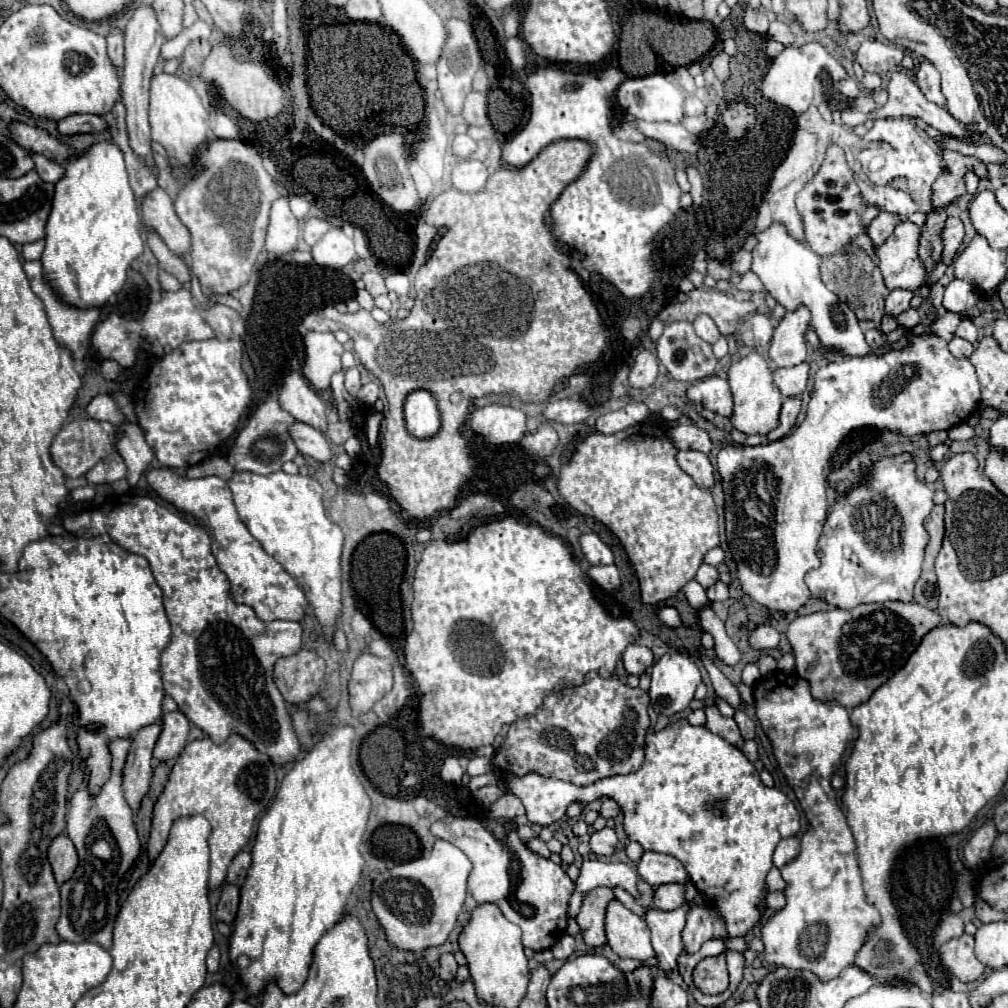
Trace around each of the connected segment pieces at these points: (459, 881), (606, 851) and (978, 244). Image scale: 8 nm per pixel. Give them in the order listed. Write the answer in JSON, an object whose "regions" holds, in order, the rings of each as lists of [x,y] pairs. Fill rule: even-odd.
{"regions":[[[[437,840],[427,856],[395,864],[391,870],[377,874],[371,890],[371,910],[391,946],[411,952],[441,946],[457,924],[467,894],[469,872],[471,860],[451,842]]],[[[603,828],[603,830],[591,834],[589,846],[597,856],[611,856],[617,846],[617,836],[611,828]]],[[[975,234],[969,246],[955,258],[953,266],[955,278],[971,282],[985,298],[991,298],[1007,276],[1005,252],[993,250],[979,234]]]]}

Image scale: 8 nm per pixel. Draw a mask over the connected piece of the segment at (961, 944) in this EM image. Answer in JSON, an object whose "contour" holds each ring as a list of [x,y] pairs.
{"contour":[[[969,934],[941,946],[941,964],[961,982],[975,982],[985,972],[985,966],[973,954],[973,936]]]}

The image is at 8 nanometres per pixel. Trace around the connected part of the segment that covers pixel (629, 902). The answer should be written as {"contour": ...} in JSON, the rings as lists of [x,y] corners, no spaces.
{"contour":[[[613,888],[613,890],[615,890],[617,900],[619,900],[619,902],[621,902],[625,908],[629,908],[631,912],[635,912],[635,914],[637,914],[637,916],[641,916],[641,918],[645,916],[645,910],[643,910],[643,908],[641,908],[641,906],[635,902],[635,898],[633,898],[629,892],[625,892],[623,888]]]}

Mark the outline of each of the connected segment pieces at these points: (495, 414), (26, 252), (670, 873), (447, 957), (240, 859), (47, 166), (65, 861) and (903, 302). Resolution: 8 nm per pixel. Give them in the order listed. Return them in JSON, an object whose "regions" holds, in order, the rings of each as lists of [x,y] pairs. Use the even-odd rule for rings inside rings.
{"regions":[[[[491,404],[471,414],[471,428],[485,436],[491,444],[519,444],[527,434],[525,414],[513,406]]],[[[37,240],[31,244],[23,244],[23,258],[25,260],[39,260],[45,248],[45,240]]],[[[645,852],[641,856],[639,874],[651,886],[661,886],[669,882],[679,882],[679,884],[691,882],[685,866],[675,856],[659,852]]],[[[443,954],[441,956],[441,978],[445,982],[451,982],[455,978],[455,972],[457,972],[457,962],[453,958],[453,954]]],[[[239,852],[235,858],[233,858],[233,862],[231,862],[231,866],[229,866],[229,872],[227,872],[227,882],[231,882],[231,884],[237,884],[237,886],[241,886],[243,884],[243,880],[245,880],[245,874],[247,874],[247,868],[251,866],[251,854],[249,852]]],[[[33,154],[33,160],[35,160],[35,170],[37,170],[37,174],[39,174],[45,182],[55,184],[55,182],[59,182],[59,178],[63,178],[63,174],[65,174],[63,166],[59,166],[59,164],[55,164],[53,160],[49,160],[49,158],[45,158],[45,156],[39,156],[39,154]]],[[[57,836],[51,846],[49,846],[49,864],[53,866],[53,874],[57,884],[63,884],[71,878],[75,872],[79,860],[77,860],[77,850],[75,844],[67,836]]],[[[891,290],[885,298],[885,312],[891,316],[897,316],[909,308],[909,300],[913,298],[913,292],[909,290]]]]}

